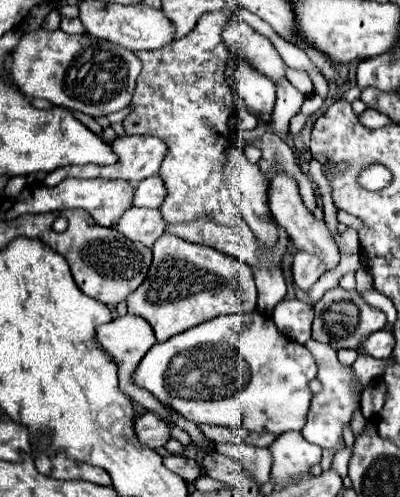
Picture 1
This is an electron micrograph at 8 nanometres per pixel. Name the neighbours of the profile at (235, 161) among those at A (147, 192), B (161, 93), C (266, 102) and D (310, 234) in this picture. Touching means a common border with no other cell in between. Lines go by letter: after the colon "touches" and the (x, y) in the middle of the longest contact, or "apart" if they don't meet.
A: apart
B: touches (228, 187)
C: apart
D: touches (269, 207)

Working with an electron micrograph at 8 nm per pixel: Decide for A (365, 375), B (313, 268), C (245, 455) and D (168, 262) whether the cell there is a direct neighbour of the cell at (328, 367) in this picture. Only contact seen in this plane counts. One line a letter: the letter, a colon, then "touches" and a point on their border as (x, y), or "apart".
A: touches (354, 379)
B: apart
C: apart
D: apart

